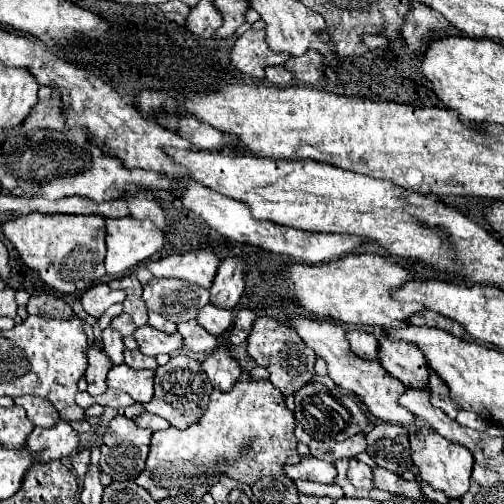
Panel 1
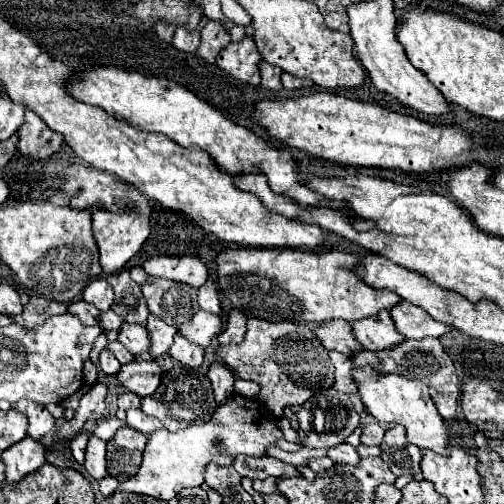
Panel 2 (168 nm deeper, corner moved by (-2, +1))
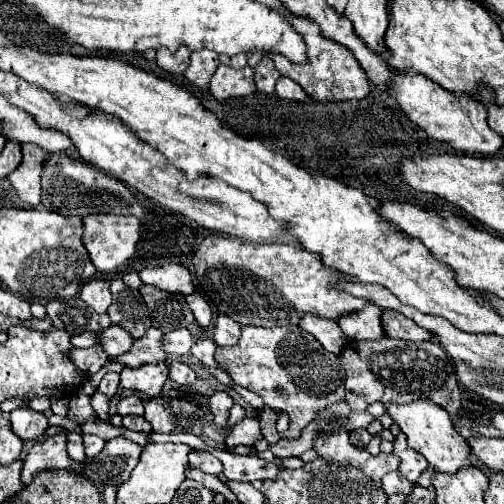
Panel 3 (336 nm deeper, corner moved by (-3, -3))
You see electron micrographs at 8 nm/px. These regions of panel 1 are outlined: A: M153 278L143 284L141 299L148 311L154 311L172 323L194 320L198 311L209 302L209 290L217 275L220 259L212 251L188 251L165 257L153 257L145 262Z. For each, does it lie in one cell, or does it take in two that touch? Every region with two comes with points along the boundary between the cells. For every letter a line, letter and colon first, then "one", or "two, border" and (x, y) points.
A: two, border (153, 278), (181, 278), (184, 281), (193, 282), (207, 289)

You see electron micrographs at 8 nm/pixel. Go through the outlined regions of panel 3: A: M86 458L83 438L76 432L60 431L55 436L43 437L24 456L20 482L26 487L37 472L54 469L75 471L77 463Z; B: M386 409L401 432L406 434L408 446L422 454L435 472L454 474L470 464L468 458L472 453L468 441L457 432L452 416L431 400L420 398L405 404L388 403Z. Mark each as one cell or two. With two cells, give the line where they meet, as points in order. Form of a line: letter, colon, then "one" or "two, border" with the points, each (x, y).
A: two, border (67, 432), (65, 434), (66, 452), (76, 463)
B: one

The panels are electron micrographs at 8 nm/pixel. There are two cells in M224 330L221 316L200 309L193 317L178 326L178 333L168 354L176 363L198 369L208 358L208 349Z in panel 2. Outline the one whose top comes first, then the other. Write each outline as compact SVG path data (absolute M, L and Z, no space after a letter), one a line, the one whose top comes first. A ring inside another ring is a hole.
M200 309L193 317L178 326L178 333L188 338L188 341L194 342L203 348L210 348L215 344L215 339L224 330L221 316Z
M181 333L174 336L174 342L168 351L168 354L176 363L188 366L191 369L198 369L203 365L205 359L208 358L208 348L196 345L194 342L188 341Z

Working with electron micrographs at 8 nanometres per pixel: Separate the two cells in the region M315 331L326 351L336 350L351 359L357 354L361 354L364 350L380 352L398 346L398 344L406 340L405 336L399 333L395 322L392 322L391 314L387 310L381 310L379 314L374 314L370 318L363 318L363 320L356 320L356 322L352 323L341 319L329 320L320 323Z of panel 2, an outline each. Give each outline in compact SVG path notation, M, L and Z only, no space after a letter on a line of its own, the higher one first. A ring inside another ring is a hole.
M381 310L379 314L371 315L370 318L356 320L351 323L355 339L359 340L364 350L380 352L405 341L405 336L399 333L392 322L391 314L387 310Z
M335 319L320 323L315 331L326 351L336 350L351 359L364 351L359 340L355 339L351 323L346 320Z

